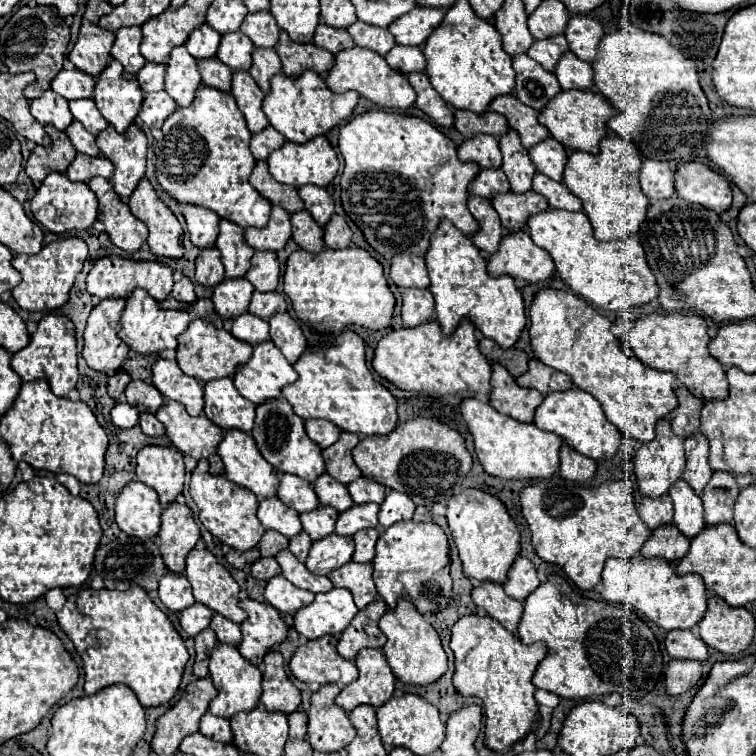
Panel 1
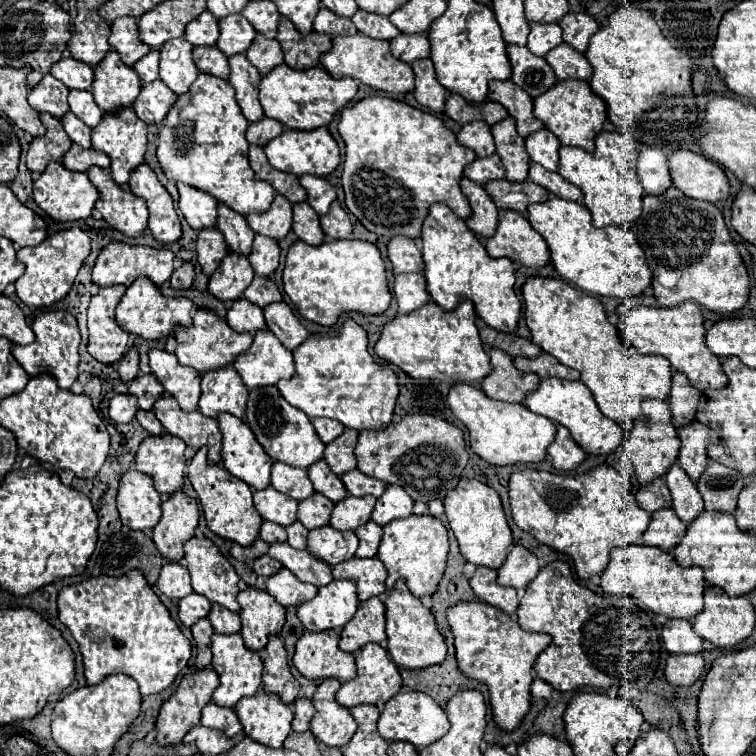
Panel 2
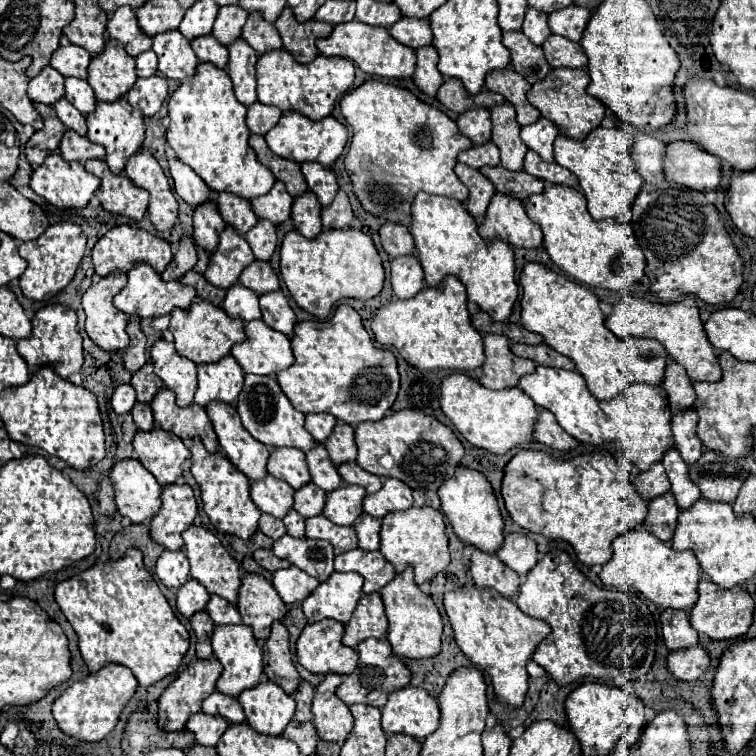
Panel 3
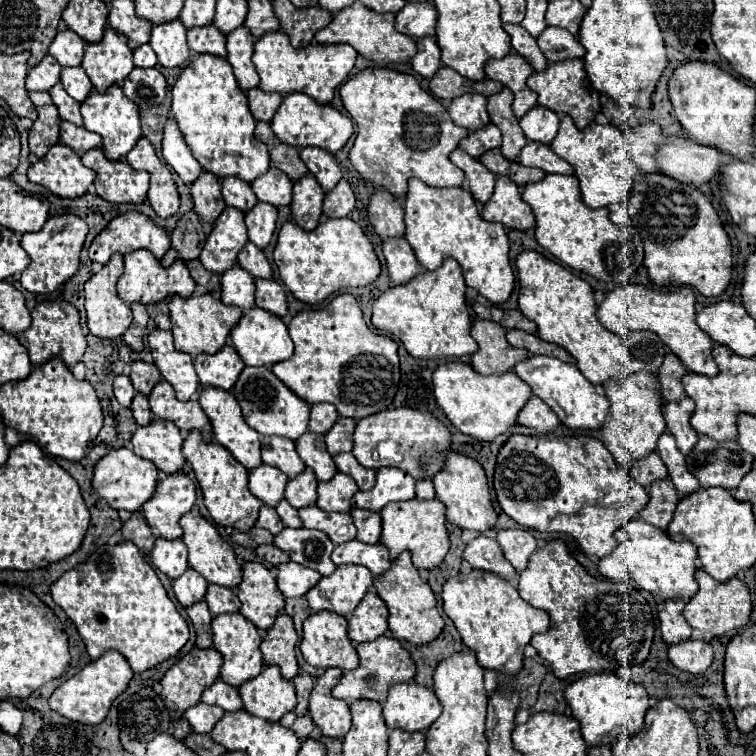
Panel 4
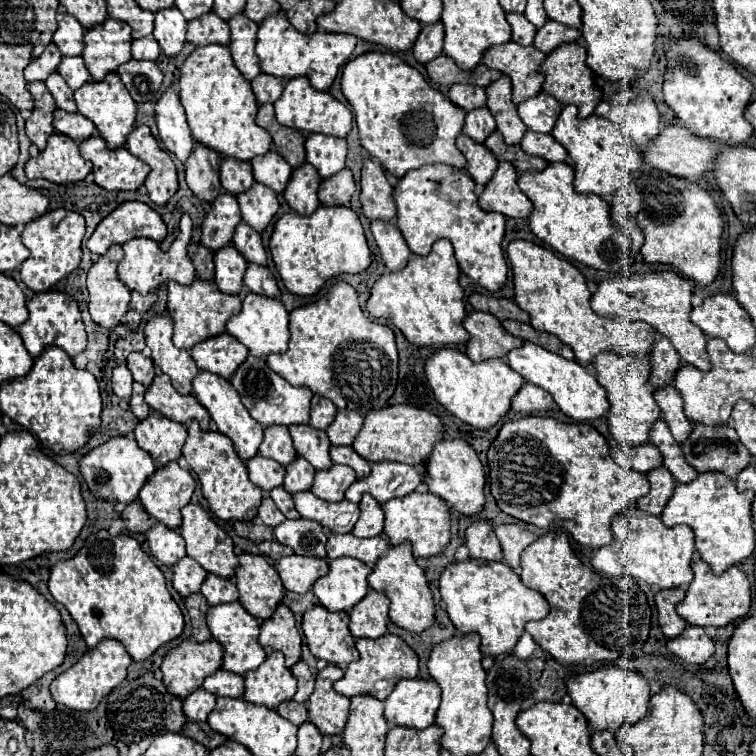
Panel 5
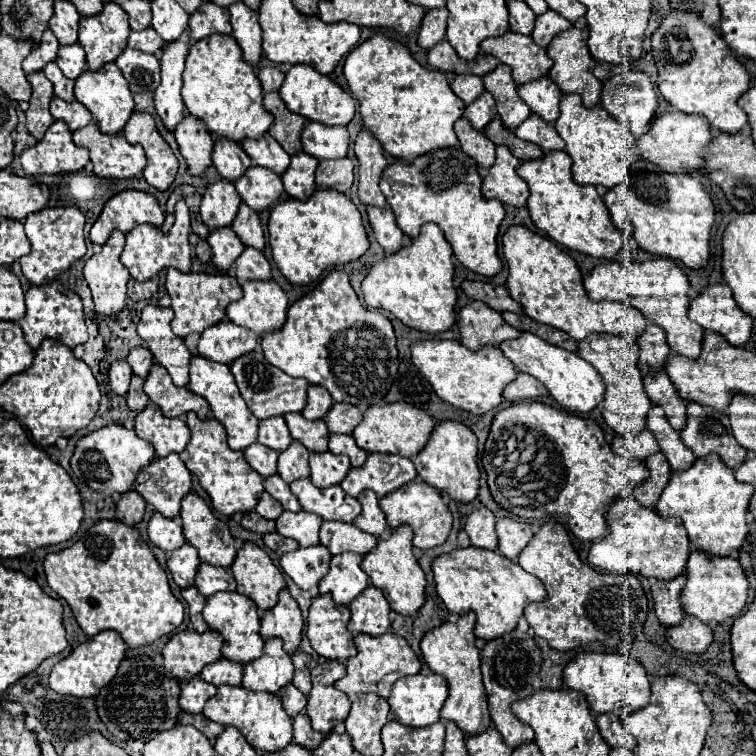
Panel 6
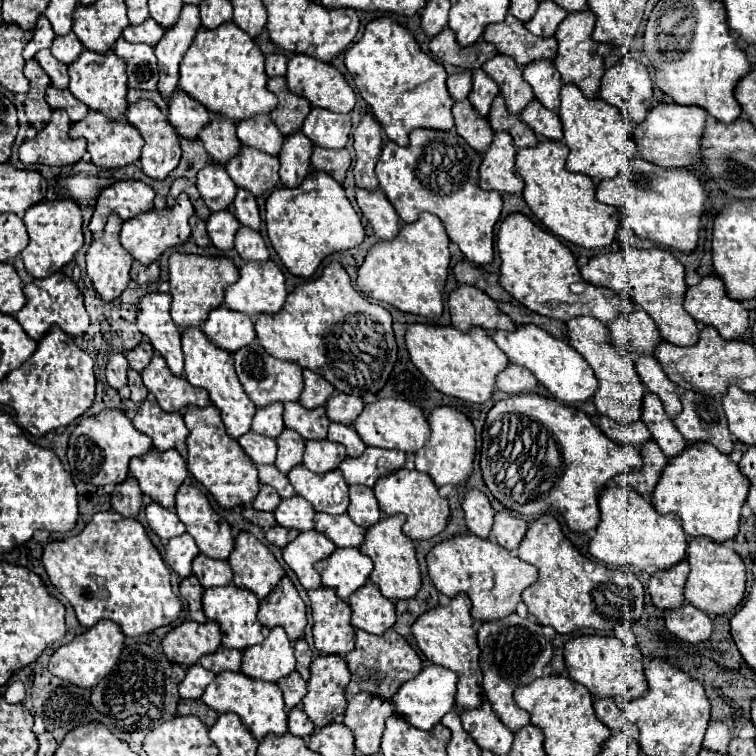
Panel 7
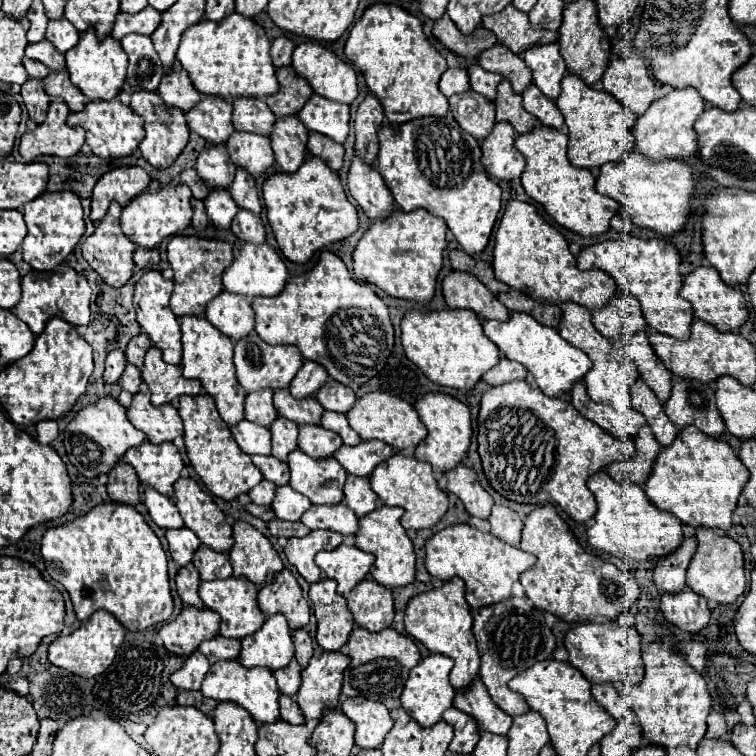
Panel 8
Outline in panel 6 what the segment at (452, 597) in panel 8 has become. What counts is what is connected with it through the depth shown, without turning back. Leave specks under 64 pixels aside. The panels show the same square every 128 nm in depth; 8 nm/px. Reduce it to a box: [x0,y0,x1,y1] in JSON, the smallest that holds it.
[420,612,492,736]

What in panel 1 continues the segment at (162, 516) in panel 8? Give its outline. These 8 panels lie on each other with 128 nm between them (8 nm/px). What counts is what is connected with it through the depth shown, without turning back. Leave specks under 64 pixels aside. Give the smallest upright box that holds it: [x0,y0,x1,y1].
[158,574,194,612]

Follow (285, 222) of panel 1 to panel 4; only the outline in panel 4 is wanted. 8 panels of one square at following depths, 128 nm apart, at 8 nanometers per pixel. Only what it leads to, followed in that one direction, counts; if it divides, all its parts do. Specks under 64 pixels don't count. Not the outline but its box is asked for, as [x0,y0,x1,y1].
[252,166,292,208]

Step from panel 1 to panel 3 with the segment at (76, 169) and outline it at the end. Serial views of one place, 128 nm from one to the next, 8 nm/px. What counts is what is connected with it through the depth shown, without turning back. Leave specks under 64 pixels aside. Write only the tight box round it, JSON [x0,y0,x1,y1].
[60,130,104,162]

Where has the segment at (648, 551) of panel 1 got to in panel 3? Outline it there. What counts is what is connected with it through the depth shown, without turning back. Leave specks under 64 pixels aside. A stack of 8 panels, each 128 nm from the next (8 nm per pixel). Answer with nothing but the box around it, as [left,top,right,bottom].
[642,492,680,542]

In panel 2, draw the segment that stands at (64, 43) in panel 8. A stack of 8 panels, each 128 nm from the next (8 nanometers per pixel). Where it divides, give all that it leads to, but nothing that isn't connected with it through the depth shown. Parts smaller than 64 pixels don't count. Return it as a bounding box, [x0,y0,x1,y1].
[68,90,104,128]

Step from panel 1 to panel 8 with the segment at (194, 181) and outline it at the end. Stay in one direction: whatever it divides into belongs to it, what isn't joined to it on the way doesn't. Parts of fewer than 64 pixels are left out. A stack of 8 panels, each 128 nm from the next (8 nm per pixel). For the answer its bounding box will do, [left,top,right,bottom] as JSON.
[178,12,280,100]

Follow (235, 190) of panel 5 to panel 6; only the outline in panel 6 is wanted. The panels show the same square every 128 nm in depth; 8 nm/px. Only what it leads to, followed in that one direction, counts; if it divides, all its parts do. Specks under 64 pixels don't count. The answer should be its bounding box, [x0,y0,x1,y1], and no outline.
[212,140,252,182]

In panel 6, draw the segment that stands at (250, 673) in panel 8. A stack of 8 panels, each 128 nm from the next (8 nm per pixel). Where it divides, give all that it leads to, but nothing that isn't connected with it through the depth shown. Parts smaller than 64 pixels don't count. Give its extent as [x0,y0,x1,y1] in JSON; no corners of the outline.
[202,686,292,752]

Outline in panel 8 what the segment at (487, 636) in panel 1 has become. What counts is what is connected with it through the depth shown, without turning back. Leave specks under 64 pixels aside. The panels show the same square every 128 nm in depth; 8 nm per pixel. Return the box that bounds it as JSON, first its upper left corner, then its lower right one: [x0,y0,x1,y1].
[426,524,534,608]

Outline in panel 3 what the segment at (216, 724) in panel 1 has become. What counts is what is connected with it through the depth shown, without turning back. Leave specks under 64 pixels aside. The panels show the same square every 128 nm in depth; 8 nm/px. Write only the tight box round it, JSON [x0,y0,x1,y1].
[202,690,244,724]

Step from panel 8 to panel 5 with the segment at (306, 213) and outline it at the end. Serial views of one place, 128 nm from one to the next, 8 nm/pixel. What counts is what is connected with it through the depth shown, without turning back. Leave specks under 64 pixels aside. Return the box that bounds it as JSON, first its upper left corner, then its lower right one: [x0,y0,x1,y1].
[270,206,372,296]

